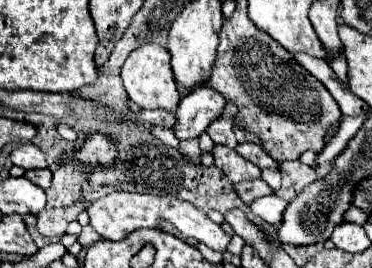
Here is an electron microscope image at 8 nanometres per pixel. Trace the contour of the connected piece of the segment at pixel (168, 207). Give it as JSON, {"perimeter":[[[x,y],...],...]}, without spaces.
{"perimeter":[[[109,193],[109,195],[101,197],[99,201],[91,203],[87,213],[89,213],[91,225],[95,227],[95,231],[101,237],[111,239],[111,241],[125,239],[129,233],[133,233],[137,229],[159,227],[161,221],[169,221],[185,237],[201,241],[215,251],[227,251],[227,247],[231,243],[231,237],[221,229],[221,225],[213,223],[203,211],[199,211],[191,203],[181,201],[177,197],[157,197],[157,195],[141,195],[141,193]]]}

